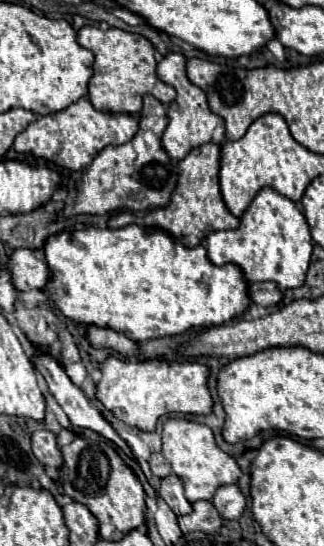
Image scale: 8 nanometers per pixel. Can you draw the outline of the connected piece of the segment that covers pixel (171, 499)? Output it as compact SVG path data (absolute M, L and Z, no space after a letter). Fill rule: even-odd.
M169 475L169 477L161 479L159 497L175 511L175 515L191 513L191 503L183 495L183 483L181 483L181 479L177 475Z

